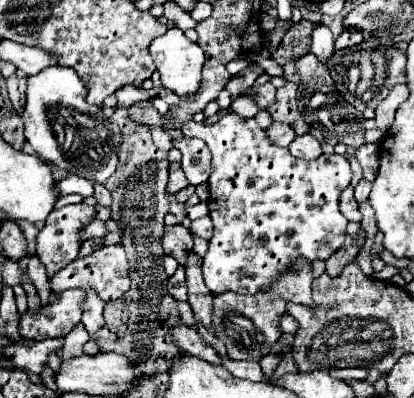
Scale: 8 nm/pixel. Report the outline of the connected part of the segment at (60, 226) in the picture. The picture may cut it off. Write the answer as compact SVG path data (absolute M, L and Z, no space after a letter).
M86 203L66 205L66 207L52 211L48 215L44 229L36 237L36 255L38 255L40 263L46 267L48 279L52 278L60 269L64 269L64 265L72 263L78 257L78 251L80 251L80 245L82 245L80 233L94 219L96 219L96 209L86 205Z

